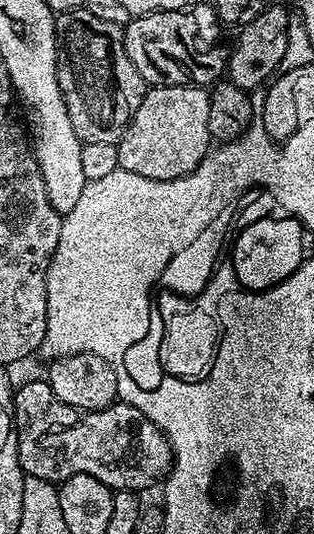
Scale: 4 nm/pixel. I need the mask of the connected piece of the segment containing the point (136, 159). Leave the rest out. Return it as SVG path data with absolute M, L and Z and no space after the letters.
M156 85L148 88L141 107L119 140L119 168L145 175L145 179L168 181L189 175L207 158L213 145L209 131L210 92L197 85Z

